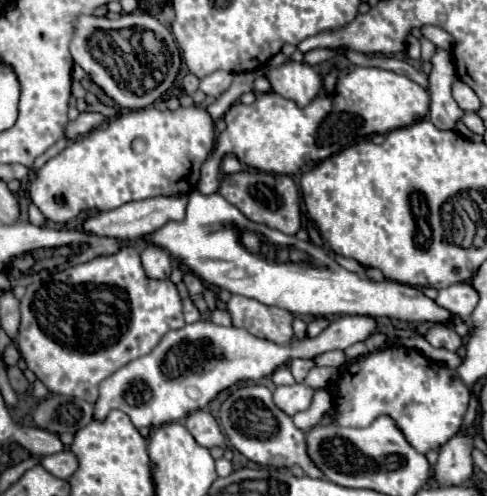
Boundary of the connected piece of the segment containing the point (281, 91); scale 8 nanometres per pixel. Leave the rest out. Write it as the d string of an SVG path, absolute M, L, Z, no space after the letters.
M286 61L280 67L266 65L264 75L278 95L296 101L300 107L310 103L322 89L322 79L314 67L298 61Z

